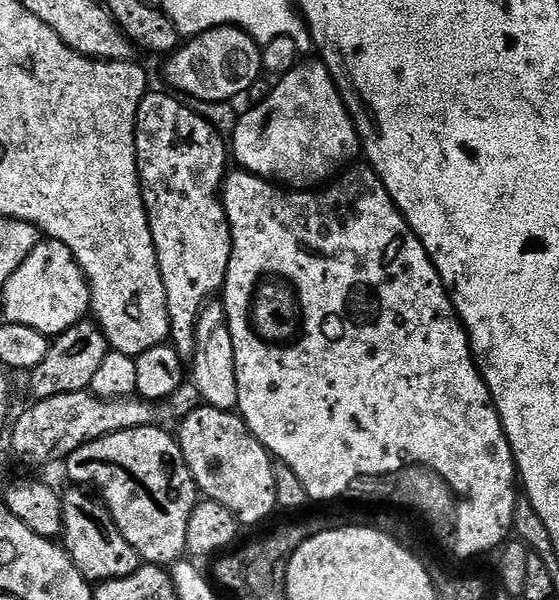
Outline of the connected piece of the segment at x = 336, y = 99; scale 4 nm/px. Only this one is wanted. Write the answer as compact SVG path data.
M320 60L314 62L306 62L298 64L294 69L286 72L277 79L278 82L274 86L274 91L263 100L259 106L254 106L238 123L234 126L234 142L232 138L232 154L238 157L237 165L241 169L250 171L251 174L256 174L260 178L273 180L275 183L281 184L286 188L318 188L323 184L329 183L347 165L345 164L349 158L359 157L360 154L360 139L358 137L358 129L354 127L352 116L348 112L348 108L344 104L344 100L340 96L340 92L336 88L336 84L332 80L332 76L326 65Z

